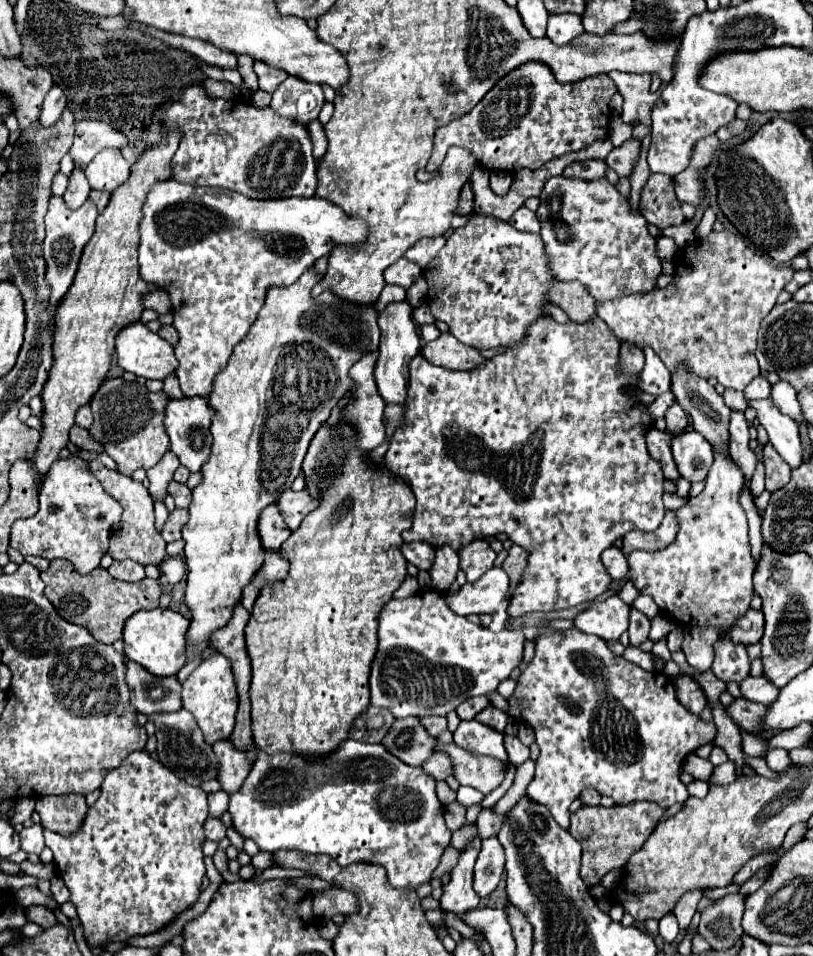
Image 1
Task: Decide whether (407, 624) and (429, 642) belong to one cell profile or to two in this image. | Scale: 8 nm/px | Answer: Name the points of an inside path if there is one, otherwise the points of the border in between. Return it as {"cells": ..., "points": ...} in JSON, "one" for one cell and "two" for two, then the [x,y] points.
{"cells":"one","points":[[405,621],[396,626]]}

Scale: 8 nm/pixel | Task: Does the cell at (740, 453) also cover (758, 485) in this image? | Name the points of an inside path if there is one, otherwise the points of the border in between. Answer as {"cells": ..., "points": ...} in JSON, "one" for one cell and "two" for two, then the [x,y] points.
{"cells":"two","points":[[749,483],[752,482],[753,475],[755,474],[759,461]]}

